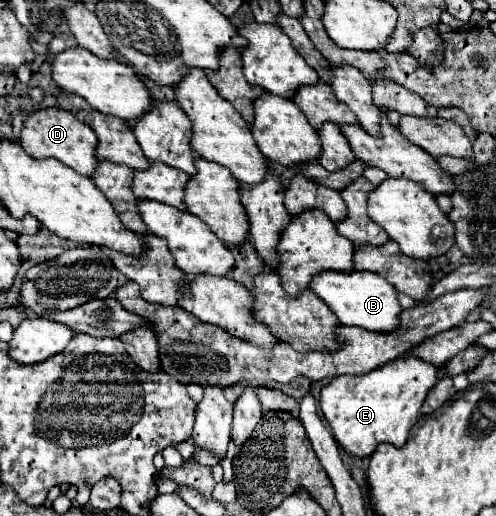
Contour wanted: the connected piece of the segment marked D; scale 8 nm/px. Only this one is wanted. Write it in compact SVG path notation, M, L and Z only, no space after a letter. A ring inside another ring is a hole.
M42 108L28 114L28 118L22 124L20 144L26 150L26 154L34 158L50 158L50 156L58 158L60 162L64 162L66 166L70 166L82 176L92 176L98 162L94 154L94 148L98 144L96 134L88 124L84 124L72 112L62 108Z

